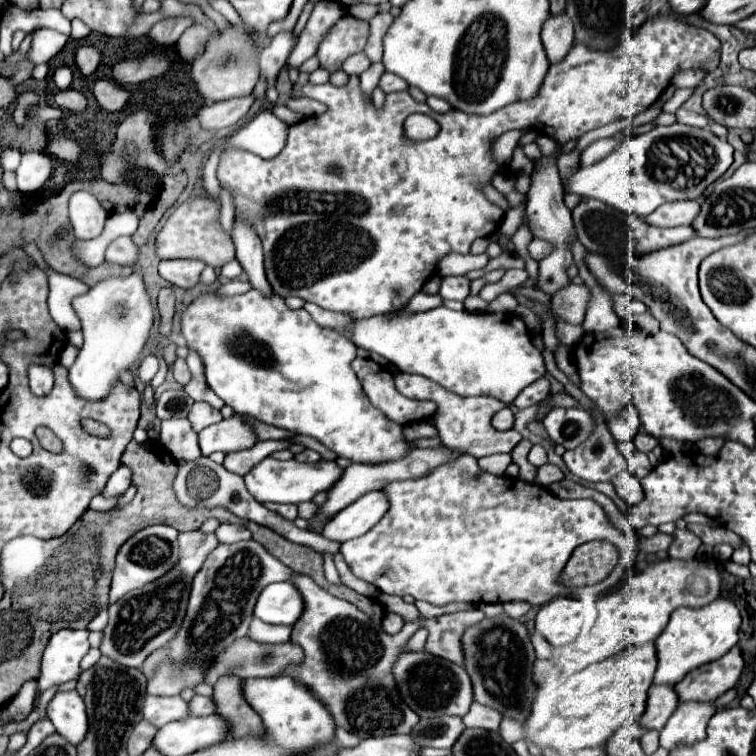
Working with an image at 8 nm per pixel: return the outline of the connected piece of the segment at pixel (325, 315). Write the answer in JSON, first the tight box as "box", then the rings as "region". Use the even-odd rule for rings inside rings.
{"box":[303,303,355,333],"region":[[[305,303],[303,309],[315,319],[315,323],[323,325],[323,327],[331,327],[331,329],[337,329],[339,333],[343,333],[343,323],[353,323],[355,319],[351,317],[345,317],[343,313],[333,313],[333,311],[327,311],[327,309],[321,309],[319,305],[313,305],[313,303]]]}

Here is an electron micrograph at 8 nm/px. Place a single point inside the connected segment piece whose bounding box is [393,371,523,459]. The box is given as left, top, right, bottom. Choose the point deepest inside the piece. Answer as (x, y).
(465, 422)

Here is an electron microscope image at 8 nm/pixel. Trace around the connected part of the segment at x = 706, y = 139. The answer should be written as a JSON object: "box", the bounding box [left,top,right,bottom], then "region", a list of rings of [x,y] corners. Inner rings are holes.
{"box":[563,123,733,217],"region":[[[675,123],[671,127],[657,127],[649,133],[637,135],[637,137],[627,137],[611,155],[607,155],[599,163],[593,163],[591,167],[579,167],[569,179],[563,181],[563,191],[599,199],[599,201],[611,205],[613,209],[625,211],[635,217],[647,217],[665,201],[699,199],[703,195],[703,189],[707,185],[711,185],[717,177],[721,177],[727,171],[727,167],[733,163],[733,149],[725,139],[713,137],[705,131],[699,133],[699,131],[701,129],[693,129],[693,127]],[[669,141],[677,141],[677,143],[697,141],[697,145],[709,143],[713,155],[701,159],[703,171],[705,171],[703,163],[707,163],[707,175],[703,175],[703,179],[695,179],[695,171],[687,173],[685,167],[679,163],[679,159],[669,151]],[[675,167],[679,169],[679,175],[677,175]]]}

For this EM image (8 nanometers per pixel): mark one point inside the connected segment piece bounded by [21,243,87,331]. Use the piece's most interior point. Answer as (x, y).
(62, 288)

